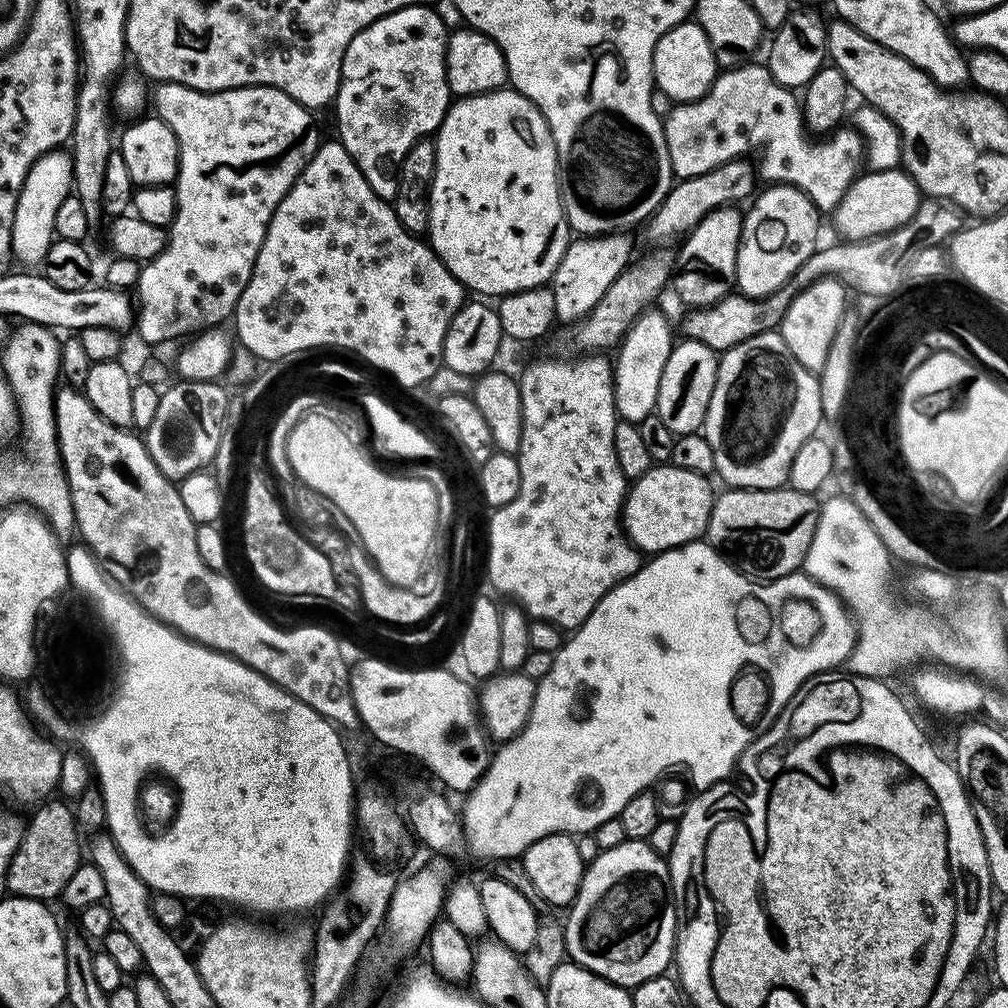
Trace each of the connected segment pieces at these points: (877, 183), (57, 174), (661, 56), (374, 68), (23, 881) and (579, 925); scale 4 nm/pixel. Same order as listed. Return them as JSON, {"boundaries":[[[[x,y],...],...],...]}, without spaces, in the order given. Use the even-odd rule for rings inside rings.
{"boundaries":[[[[899,167],[867,171],[851,184],[833,211],[837,230],[852,242],[889,235],[903,226],[918,210],[922,193],[915,180]]],[[[53,150],[39,156],[26,174],[26,182],[15,206],[11,232],[13,257],[28,265],[25,267],[36,268],[43,263],[49,246],[54,242],[55,215],[73,188],[72,157],[64,150]]],[[[685,22],[662,34],[654,50],[652,79],[655,87],[663,90],[671,101],[688,104],[692,100],[701,100],[712,89],[717,75],[716,55],[700,24]]],[[[417,2],[414,6],[378,18],[378,22],[366,26],[366,30],[358,33],[354,42],[346,46],[340,89],[334,101],[336,128],[340,131],[338,140],[358,170],[362,170],[366,182],[370,182],[374,194],[389,202],[395,201],[400,194],[398,169],[406,154],[418,141],[440,131],[440,123],[453,99],[446,78],[449,35],[450,29],[438,16],[435,7],[428,5],[427,8],[424,2]]],[[[57,799],[41,803],[35,809],[37,812],[33,814],[32,821],[27,821],[20,845],[16,847],[16,852],[8,863],[6,887],[13,896],[52,902],[55,896],[59,897],[63,893],[64,887],[81,866],[82,844],[80,848],[76,816],[67,808],[68,804],[63,799]]],[[[625,840],[618,846],[606,848],[595,853],[597,856],[587,861],[584,869],[584,877],[580,883],[580,889],[575,898],[572,899],[567,909],[568,917],[562,920],[564,929],[565,950],[567,959],[573,964],[580,964],[586,970],[590,970],[595,976],[601,976],[620,988],[629,990],[637,988],[642,982],[646,982],[655,976],[663,976],[673,967],[676,954],[676,933],[678,931],[678,905],[672,894],[672,879],[668,873],[668,862],[665,857],[660,856],[653,850],[651,843],[643,840]]]]}

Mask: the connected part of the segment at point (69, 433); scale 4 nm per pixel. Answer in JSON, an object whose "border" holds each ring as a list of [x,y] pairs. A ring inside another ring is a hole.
{"border":[[[64,387],[59,389],[56,431],[59,459],[63,460],[64,464],[72,464],[72,476],[80,476],[80,472],[84,472],[84,468],[80,468],[80,460],[72,460],[72,456],[80,456],[80,448],[88,448],[88,452],[92,452],[92,472],[100,472],[100,476],[88,476],[84,484],[88,484],[92,492],[96,492],[96,484],[100,484],[100,492],[104,492],[104,497],[108,496],[112,504],[122,502],[130,482],[140,482],[146,488],[158,492],[156,486],[162,486],[162,481],[165,480],[158,466],[150,458],[147,448],[144,447],[143,439],[135,431],[125,430],[107,421],[87,400],[83,391],[75,392],[72,388]],[[96,456],[100,456],[100,468],[96,468]],[[128,456],[132,456],[132,468],[128,468],[128,472],[132,472],[132,480],[124,480],[124,468],[120,468],[120,464],[124,464]],[[108,472],[112,472],[112,476],[108,476]]]}

